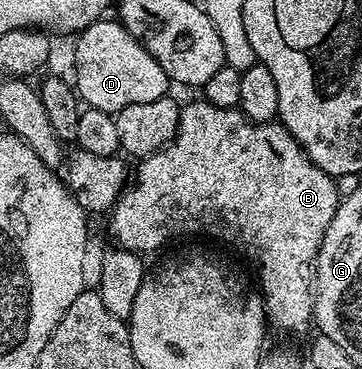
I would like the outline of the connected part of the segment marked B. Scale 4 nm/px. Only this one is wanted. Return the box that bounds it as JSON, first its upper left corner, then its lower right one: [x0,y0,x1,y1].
[108,99,340,333]

